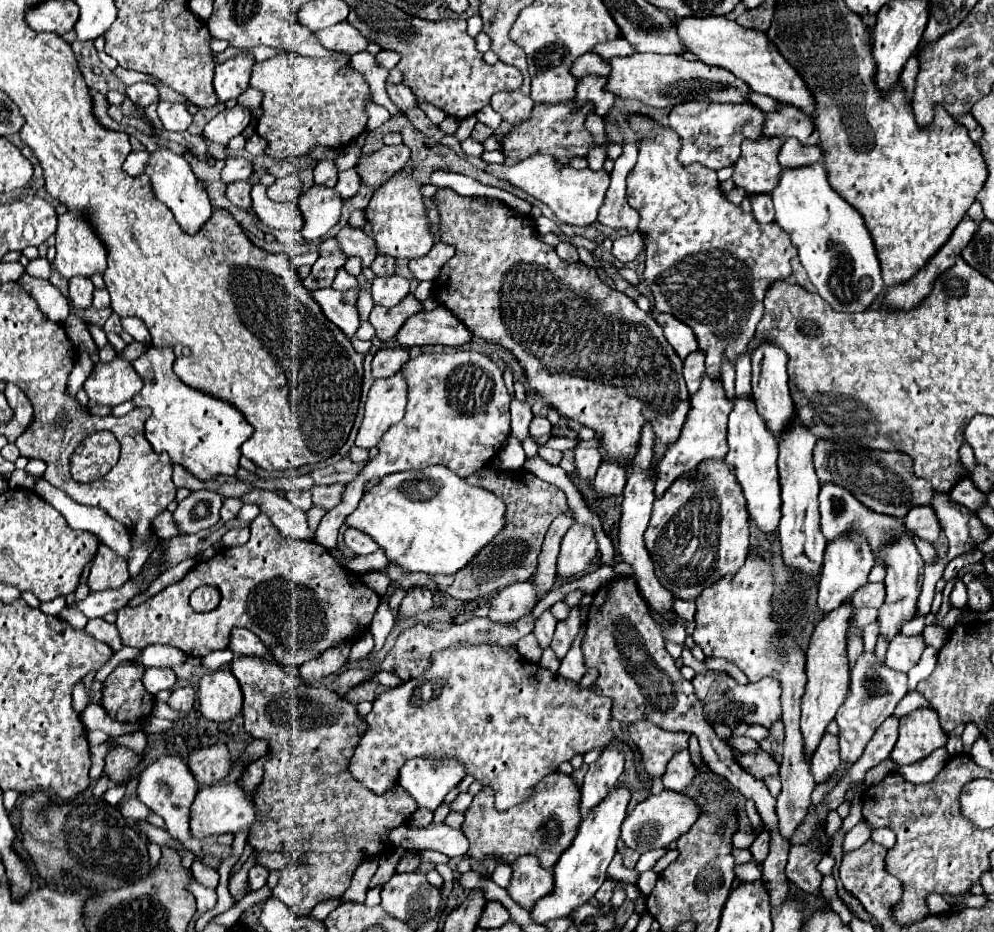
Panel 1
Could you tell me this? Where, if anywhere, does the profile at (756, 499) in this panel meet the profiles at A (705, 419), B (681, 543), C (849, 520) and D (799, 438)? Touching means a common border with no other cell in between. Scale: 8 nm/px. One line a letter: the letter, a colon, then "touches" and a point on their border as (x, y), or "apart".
A: touches (727, 429)
B: touches (740, 488)
C: apart
D: touches (779, 487)

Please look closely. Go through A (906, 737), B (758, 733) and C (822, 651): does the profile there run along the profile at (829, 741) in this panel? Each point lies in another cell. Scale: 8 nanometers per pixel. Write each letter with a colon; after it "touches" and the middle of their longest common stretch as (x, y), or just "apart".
A: apart
B: apart
C: touches (816, 748)

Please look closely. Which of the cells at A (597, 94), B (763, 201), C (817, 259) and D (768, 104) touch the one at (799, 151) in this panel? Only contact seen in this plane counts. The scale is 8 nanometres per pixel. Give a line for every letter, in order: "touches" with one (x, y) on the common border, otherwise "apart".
A: apart
B: apart
C: touches (801, 166)
D: apart

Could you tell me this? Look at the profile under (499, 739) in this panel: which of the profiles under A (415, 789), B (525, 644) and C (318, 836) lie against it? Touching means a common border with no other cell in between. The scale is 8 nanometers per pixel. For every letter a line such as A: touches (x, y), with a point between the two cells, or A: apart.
A: touches (431, 761)
B: touches (523, 656)
C: touches (352, 774)

